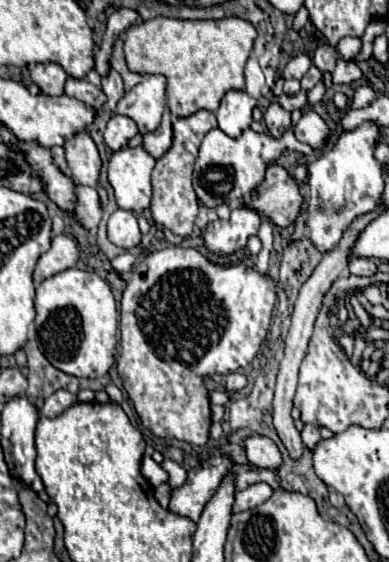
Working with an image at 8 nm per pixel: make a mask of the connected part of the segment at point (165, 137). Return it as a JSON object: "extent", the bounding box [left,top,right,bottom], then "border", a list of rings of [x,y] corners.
{"extent":[143,111,173,159],"border":[[[165,111],[163,119],[161,119],[161,125],[153,131],[153,133],[145,133],[143,135],[143,149],[153,155],[155,159],[161,157],[167,149],[169,149],[169,143],[171,143],[171,135],[173,129],[171,129],[171,115],[169,111]]]}

